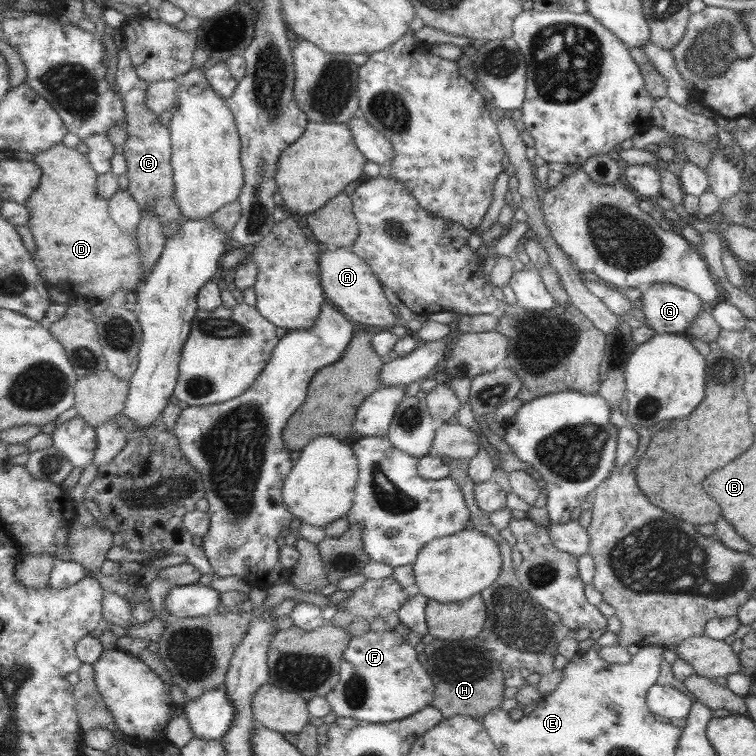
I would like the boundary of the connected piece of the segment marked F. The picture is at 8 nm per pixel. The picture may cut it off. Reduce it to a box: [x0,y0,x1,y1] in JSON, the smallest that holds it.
[326,629,435,723]

